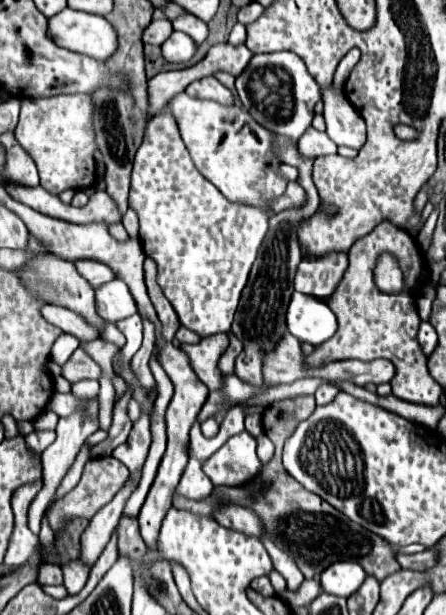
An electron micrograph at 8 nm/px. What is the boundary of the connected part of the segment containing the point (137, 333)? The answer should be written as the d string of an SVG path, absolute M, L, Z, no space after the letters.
M136 313L131 317L119 321L117 327L123 331L126 339L125 347L121 349L121 357L119 357L119 361L117 361L117 365L119 365L117 375L121 377L121 369L129 363L129 359L131 359L131 357L139 351L139 347L141 347L141 339L143 339L142 319L139 314Z

